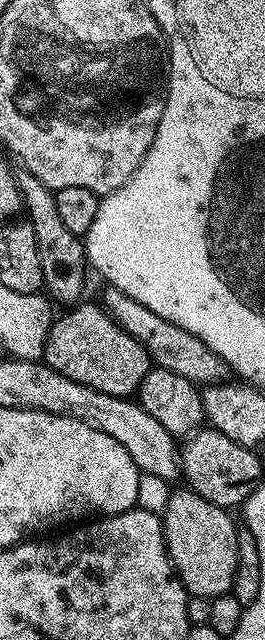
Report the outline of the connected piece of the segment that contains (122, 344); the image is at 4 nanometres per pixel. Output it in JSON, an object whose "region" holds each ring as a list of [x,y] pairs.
{"region":[[[83,304],[68,308],[64,317],[52,320],[43,348],[43,364],[77,383],[85,383],[85,387],[105,391],[105,395],[131,397],[153,367],[150,355],[110,317],[102,304]]]}

